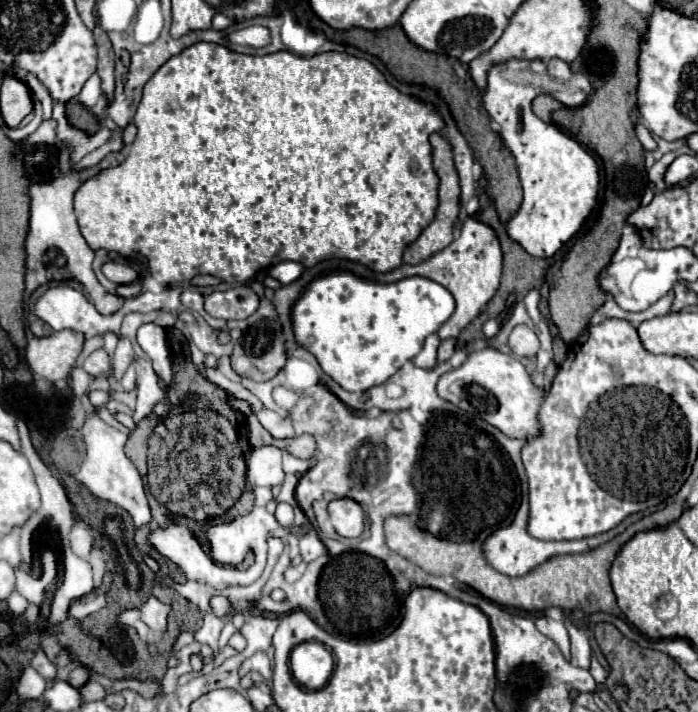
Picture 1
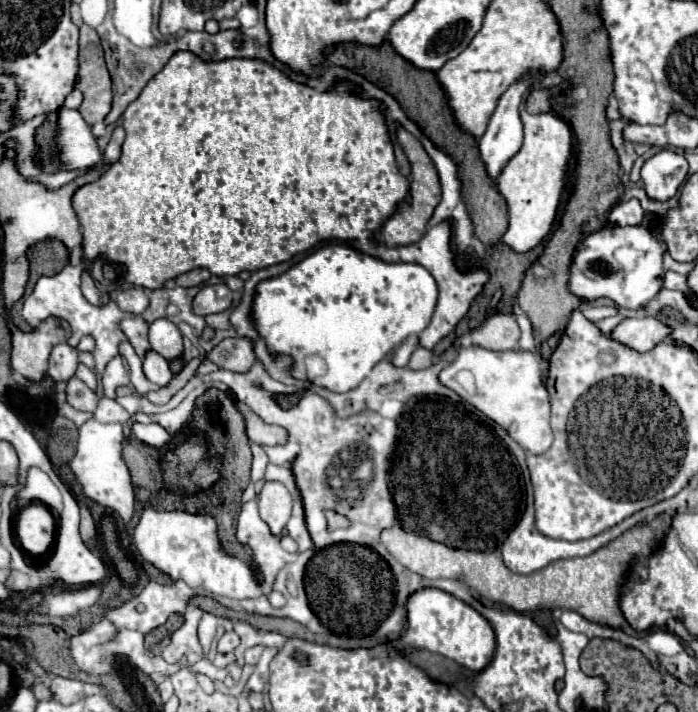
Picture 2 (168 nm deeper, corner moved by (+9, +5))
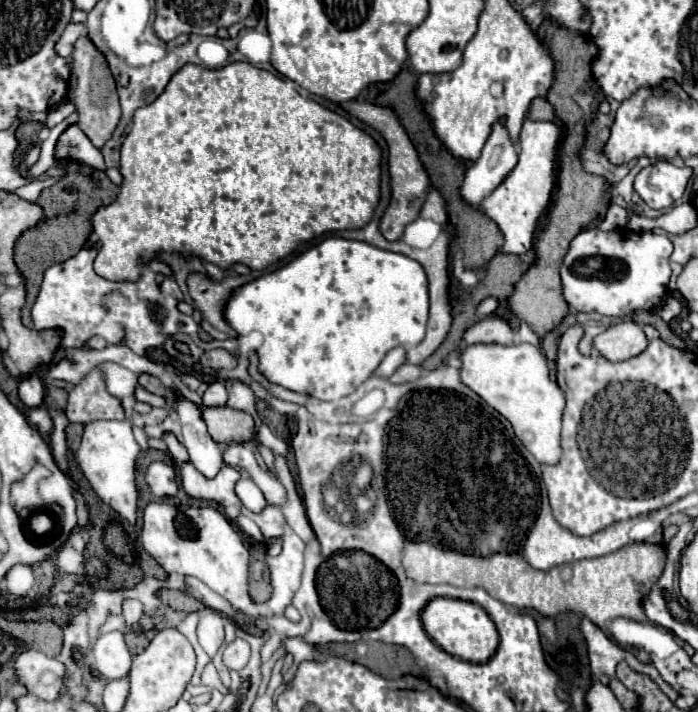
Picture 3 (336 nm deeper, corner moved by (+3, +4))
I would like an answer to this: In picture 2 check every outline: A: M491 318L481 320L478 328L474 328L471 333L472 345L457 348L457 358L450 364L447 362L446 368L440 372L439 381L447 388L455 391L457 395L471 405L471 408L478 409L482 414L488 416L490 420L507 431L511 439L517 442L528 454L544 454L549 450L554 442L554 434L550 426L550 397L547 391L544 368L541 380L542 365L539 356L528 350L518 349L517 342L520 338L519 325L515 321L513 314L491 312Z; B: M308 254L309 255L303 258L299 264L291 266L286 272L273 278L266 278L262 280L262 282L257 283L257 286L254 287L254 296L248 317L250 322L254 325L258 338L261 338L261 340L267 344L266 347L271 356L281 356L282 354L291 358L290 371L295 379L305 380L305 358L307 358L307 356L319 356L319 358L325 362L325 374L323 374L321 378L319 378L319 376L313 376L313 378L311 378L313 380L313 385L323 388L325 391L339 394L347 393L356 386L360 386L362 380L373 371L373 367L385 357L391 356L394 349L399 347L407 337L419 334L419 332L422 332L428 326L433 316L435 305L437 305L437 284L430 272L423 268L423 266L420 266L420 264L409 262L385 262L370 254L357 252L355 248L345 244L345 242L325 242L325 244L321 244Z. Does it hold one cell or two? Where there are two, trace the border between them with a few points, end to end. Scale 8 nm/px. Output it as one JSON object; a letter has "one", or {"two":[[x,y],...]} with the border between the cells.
{"A":{"two":[[472,345],[476,344],[494,350],[516,348]]},"B":"one"}

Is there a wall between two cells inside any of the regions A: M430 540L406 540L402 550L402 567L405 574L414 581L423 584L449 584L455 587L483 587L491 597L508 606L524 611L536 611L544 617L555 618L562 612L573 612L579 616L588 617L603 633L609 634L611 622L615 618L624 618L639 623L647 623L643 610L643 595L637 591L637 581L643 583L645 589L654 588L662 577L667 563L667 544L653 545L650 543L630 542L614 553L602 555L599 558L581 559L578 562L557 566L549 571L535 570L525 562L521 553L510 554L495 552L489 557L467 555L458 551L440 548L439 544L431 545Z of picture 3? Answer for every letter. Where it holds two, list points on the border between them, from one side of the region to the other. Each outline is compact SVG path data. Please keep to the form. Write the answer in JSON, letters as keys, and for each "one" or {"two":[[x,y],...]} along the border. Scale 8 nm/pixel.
{"A":"one"}

